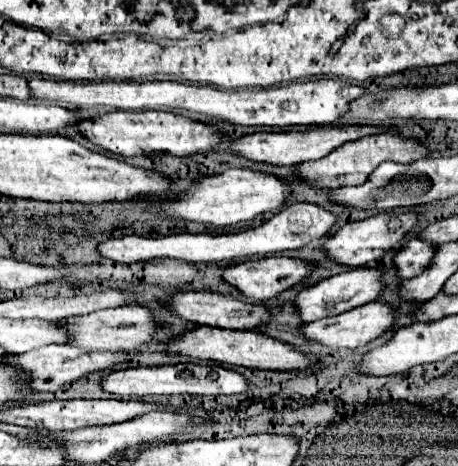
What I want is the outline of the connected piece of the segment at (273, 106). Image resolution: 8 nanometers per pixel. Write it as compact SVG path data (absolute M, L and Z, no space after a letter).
M31 77L29 87L33 97L51 99L59 103L69 103L73 107L115 107L123 111L145 111L145 109L163 109L163 111L195 111L205 113L221 123L237 125L269 125L279 129L289 127L317 127L335 123L349 103L365 95L365 87L341 81L341 79L317 79L317 81L297 81L283 87L271 89L241 89L241 91L221 91L209 85L187 85L175 81L53 81L45 77Z

